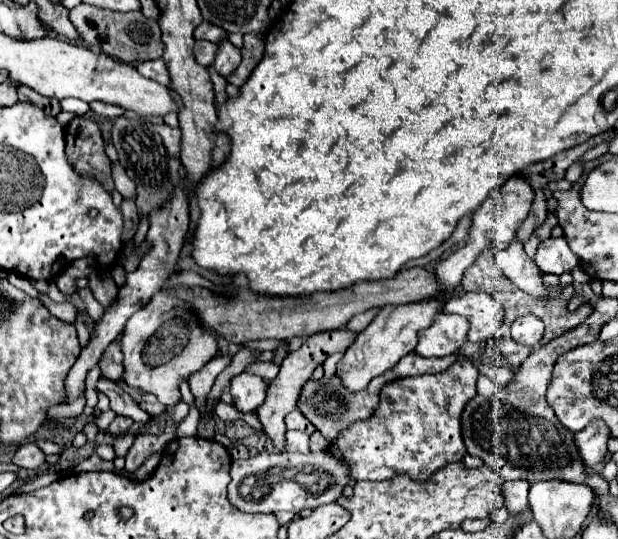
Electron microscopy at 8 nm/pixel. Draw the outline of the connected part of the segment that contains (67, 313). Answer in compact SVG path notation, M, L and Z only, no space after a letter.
M39 293L39 297L53 316L74 325L77 316L77 310L73 304L68 301L61 303L54 302L43 293Z

